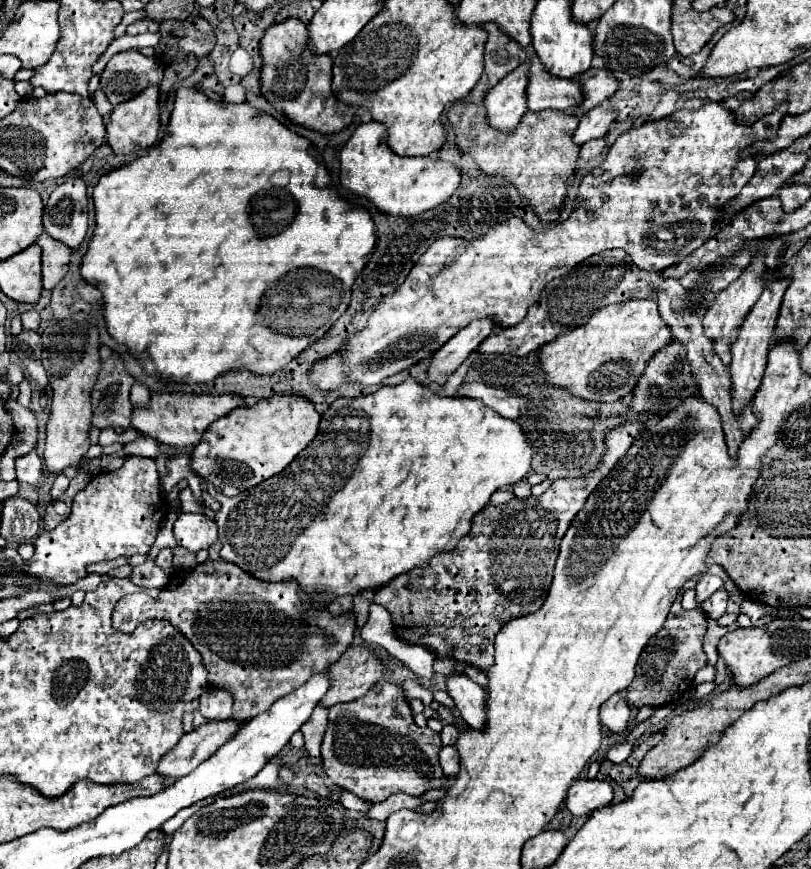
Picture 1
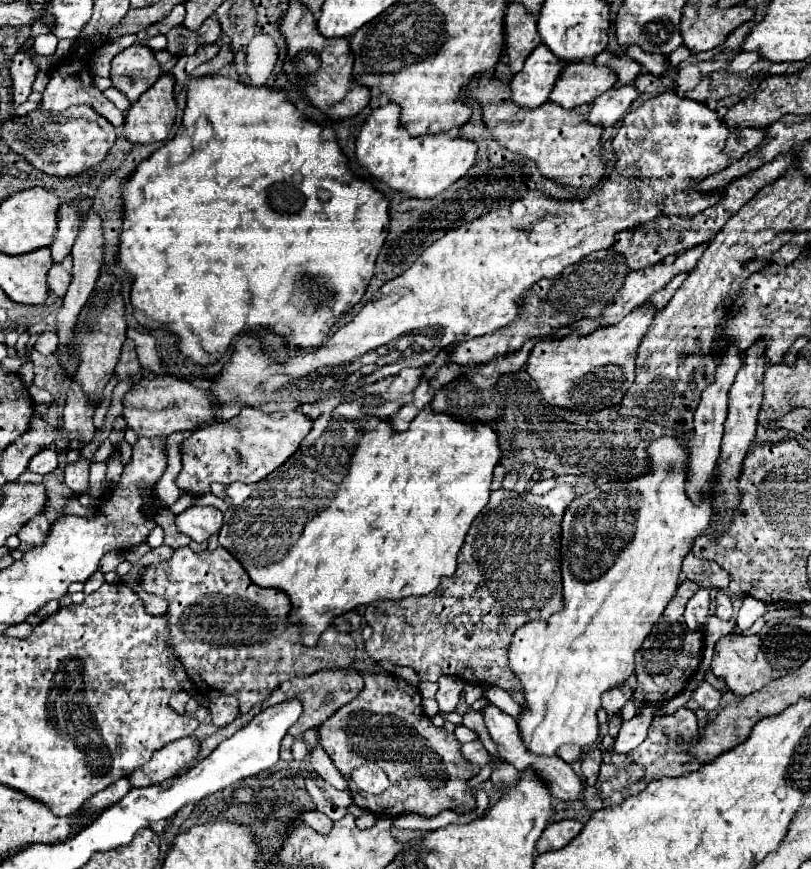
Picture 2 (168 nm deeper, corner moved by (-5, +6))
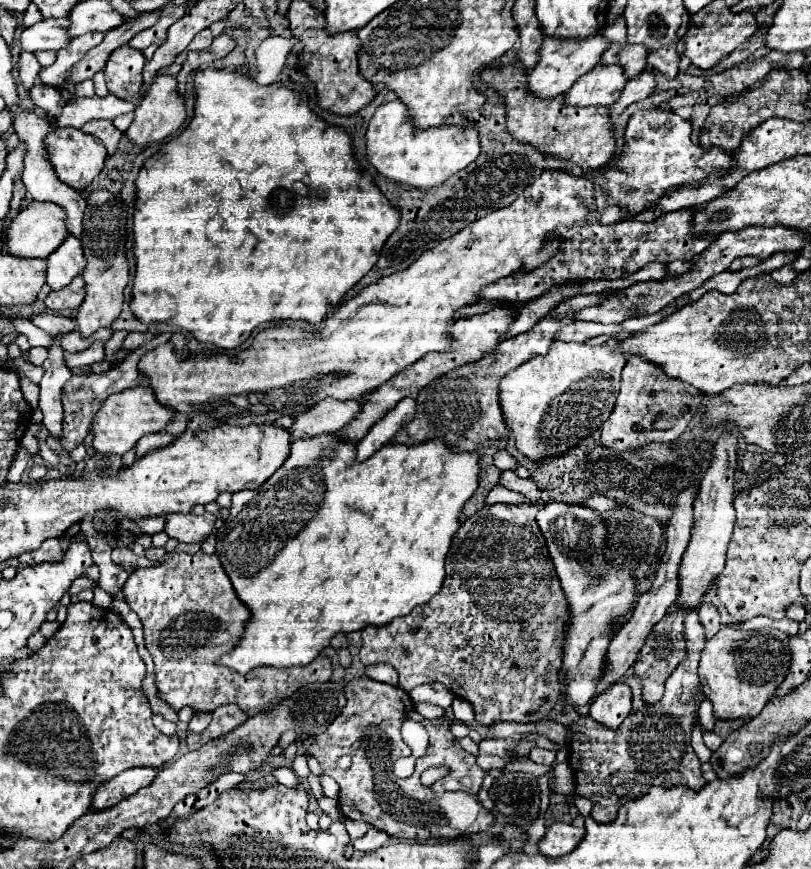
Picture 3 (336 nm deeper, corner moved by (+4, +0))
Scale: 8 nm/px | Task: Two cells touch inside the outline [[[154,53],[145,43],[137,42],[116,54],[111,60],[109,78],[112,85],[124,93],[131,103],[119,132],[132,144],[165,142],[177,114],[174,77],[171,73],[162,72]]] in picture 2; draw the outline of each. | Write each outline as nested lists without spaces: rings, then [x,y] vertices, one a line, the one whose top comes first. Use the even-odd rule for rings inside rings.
[[[137,42],[111,60],[109,78],[112,85],[124,93],[130,103],[141,98],[163,73],[154,53],[145,43]]]
[[[162,73],[157,78],[157,82],[141,94],[141,98],[131,103],[130,108],[125,113],[125,122],[119,129],[123,138],[132,144],[140,145],[166,141],[177,114],[174,84],[174,77],[171,73]]]

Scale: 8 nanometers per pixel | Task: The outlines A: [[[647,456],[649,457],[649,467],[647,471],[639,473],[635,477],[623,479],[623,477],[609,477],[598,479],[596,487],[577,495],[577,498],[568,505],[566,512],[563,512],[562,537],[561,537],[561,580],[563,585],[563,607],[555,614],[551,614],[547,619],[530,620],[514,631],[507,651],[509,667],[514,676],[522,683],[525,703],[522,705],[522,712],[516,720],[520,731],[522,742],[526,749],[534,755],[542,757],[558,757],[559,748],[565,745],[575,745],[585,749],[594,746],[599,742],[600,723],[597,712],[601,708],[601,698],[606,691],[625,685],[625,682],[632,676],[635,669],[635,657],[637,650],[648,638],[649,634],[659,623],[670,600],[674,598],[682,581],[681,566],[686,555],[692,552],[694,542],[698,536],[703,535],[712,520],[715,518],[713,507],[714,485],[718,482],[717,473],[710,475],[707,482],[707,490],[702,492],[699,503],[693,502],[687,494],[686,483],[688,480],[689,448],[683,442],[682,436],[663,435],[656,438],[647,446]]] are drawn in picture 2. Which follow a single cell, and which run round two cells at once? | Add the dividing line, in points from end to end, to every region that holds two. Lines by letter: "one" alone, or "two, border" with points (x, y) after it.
A: one

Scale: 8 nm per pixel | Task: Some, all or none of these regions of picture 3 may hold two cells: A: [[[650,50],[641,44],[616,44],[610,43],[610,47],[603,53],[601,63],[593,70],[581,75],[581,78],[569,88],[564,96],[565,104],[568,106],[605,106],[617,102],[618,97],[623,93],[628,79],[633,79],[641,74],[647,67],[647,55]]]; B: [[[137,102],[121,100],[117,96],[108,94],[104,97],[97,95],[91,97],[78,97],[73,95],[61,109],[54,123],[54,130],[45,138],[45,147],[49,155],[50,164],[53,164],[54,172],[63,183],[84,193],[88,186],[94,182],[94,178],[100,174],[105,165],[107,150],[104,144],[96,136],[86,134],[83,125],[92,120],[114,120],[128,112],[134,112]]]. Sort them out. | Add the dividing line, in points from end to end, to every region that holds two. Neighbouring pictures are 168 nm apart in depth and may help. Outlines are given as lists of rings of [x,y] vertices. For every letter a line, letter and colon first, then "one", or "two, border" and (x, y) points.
A: two, border (601, 63), (618, 63), (623, 68), (624, 75), (628, 78)
B: two, border (54, 127), (71, 126), (81, 129)

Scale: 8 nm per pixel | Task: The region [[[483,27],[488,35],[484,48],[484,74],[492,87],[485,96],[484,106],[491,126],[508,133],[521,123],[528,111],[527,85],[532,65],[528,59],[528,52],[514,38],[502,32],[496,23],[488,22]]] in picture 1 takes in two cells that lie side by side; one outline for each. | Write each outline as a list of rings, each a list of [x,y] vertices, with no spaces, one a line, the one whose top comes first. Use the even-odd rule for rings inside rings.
[[[488,22],[483,27],[488,35],[484,48],[484,74],[492,87],[528,61],[528,52],[514,38],[502,32],[496,23]]]
[[[530,61],[523,62],[505,76],[504,80],[492,86],[484,99],[491,126],[505,133],[513,131],[528,111],[527,85],[529,83]]]

